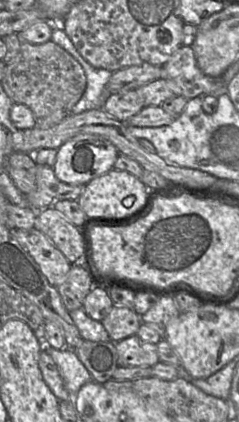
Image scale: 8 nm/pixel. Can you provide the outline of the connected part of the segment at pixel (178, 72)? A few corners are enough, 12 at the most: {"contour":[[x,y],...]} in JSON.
{"contour":[[191,46],[162,66],[176,95],[188,100],[223,87],[200,70]]}

